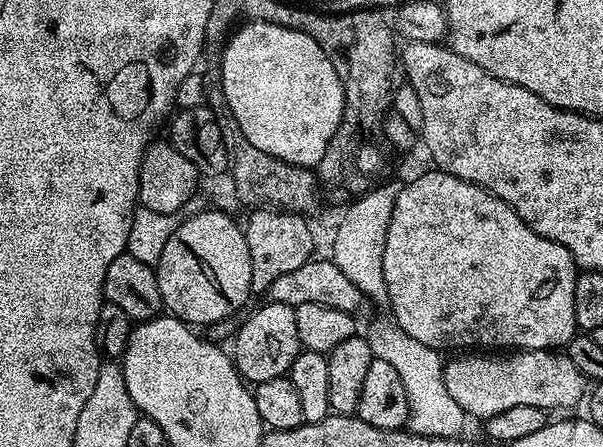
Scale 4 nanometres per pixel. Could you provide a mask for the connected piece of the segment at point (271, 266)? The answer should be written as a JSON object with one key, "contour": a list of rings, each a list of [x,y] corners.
{"contour":[[[257,209],[249,220],[244,220],[243,230],[247,249],[251,253],[251,285],[254,292],[268,292],[279,277],[299,269],[307,260],[314,258],[313,231],[304,215],[292,215],[289,211]]]}

